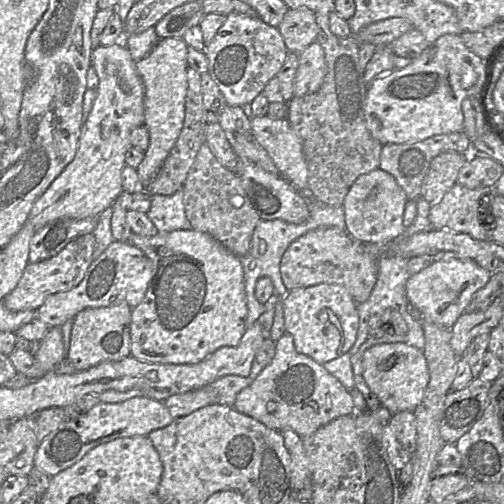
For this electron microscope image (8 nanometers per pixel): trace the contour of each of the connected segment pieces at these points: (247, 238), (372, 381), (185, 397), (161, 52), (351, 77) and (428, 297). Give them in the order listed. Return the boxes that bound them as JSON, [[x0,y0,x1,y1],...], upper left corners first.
[[183,143,261,256],[362,342,429,415],[161,384,218,419],[135,38,188,188],[287,13,382,206],[405,258,491,329]]

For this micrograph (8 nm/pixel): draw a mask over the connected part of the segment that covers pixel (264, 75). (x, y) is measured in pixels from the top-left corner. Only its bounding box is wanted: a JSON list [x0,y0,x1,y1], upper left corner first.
[204,11,289,107]

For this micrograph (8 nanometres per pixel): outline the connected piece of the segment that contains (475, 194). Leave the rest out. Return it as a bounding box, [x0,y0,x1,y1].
[428,184,499,241]

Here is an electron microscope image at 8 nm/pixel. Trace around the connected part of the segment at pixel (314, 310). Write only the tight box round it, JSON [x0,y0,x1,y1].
[282,283,360,364]

